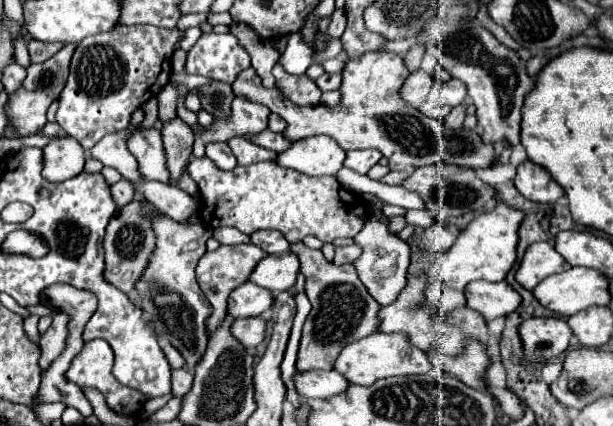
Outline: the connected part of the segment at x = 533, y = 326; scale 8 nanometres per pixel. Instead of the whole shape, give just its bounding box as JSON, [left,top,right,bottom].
[519,317,571,363]

